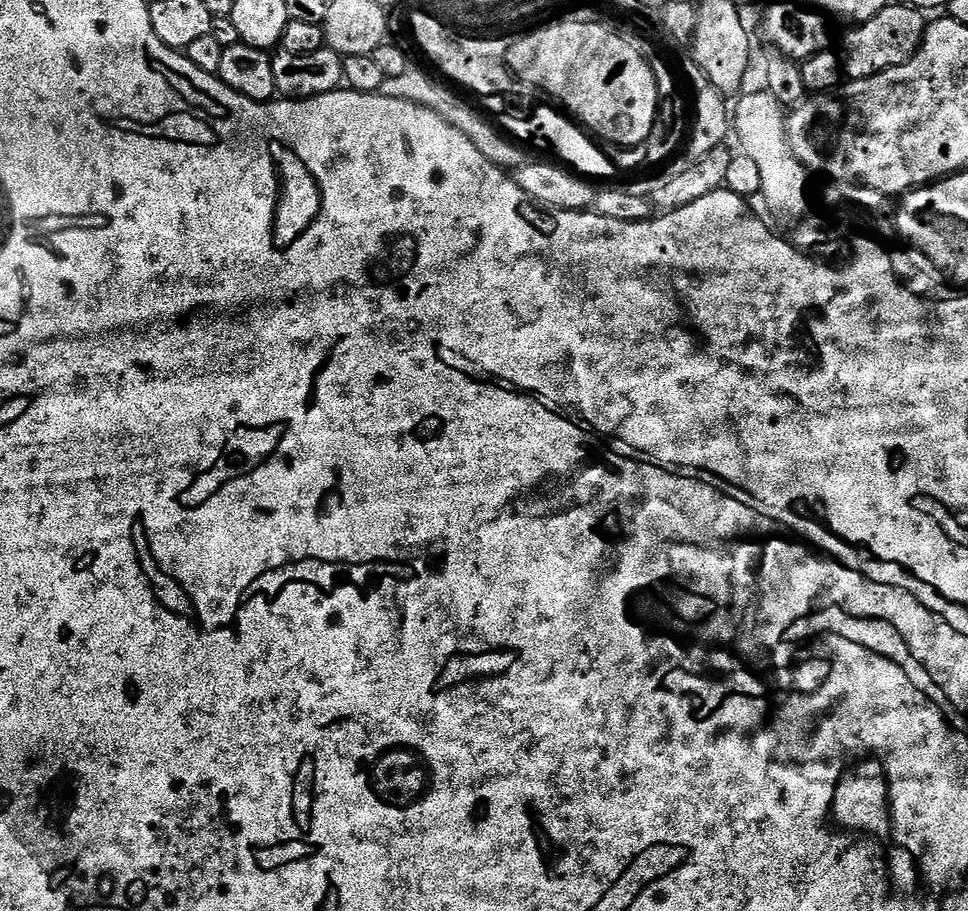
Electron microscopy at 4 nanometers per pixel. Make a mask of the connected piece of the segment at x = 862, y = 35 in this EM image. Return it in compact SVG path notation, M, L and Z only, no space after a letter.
M892 2L874 18L870 18L870 22L853 27L849 31L852 33L844 40L842 51L845 77L849 81L861 80L877 76L887 68L902 66L924 43L924 16L921 9L911 8L906 2Z

